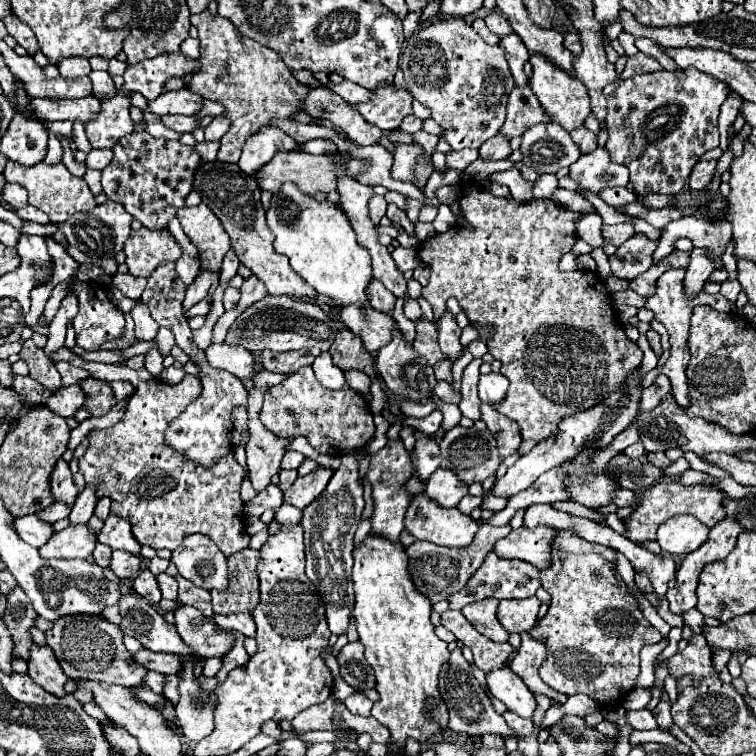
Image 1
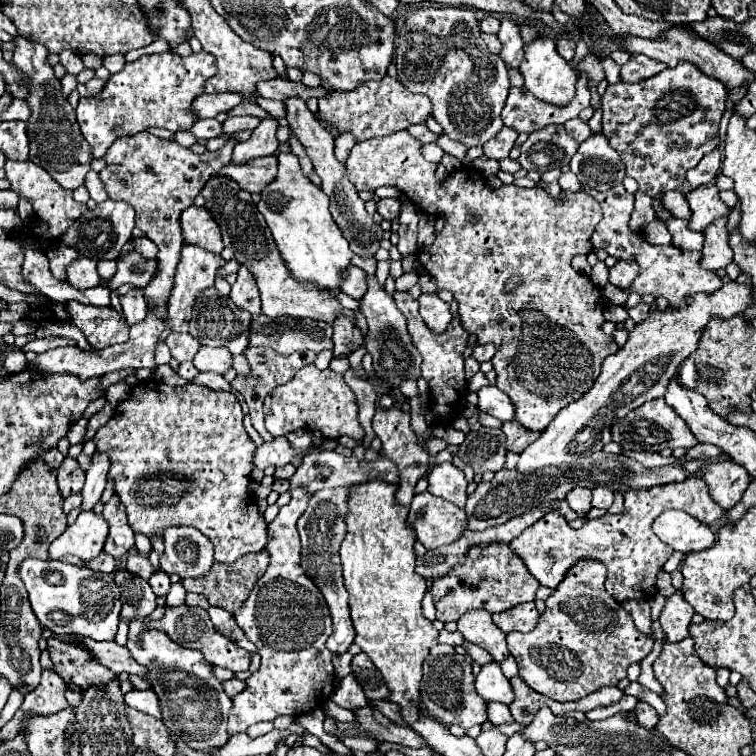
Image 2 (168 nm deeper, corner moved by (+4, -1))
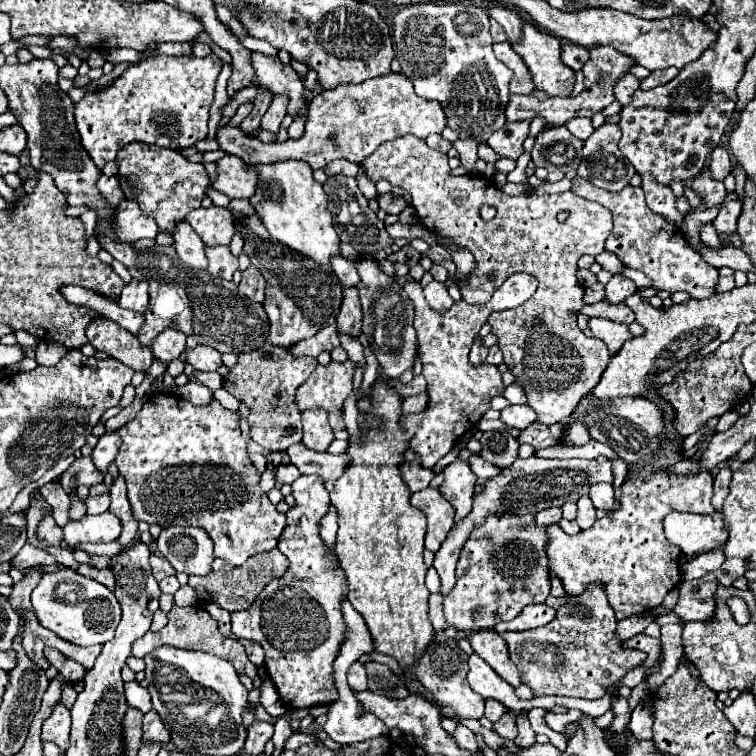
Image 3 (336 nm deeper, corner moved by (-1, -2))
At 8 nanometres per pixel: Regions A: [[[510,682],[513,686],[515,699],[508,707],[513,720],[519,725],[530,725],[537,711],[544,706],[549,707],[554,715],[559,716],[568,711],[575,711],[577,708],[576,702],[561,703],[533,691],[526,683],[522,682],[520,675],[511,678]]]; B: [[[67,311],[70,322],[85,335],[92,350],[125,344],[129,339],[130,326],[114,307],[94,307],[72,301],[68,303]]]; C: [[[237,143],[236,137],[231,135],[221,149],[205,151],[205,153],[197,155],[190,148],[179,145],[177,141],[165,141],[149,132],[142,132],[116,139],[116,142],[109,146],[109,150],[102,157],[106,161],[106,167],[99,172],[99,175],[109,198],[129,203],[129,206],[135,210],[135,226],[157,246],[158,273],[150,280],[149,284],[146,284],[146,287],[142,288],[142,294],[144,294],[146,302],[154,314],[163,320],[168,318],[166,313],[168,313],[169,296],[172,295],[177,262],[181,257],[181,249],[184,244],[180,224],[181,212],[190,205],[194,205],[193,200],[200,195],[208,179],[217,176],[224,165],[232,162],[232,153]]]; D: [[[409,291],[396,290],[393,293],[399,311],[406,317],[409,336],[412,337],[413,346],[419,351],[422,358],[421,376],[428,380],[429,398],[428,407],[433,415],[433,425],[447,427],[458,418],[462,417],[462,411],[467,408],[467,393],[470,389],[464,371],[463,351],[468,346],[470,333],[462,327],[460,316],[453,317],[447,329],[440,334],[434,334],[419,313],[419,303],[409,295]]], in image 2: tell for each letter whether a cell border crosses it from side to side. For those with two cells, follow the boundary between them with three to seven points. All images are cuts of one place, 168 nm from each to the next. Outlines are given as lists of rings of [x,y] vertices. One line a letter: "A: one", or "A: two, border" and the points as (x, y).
A: one
B: one
C: one
D: one

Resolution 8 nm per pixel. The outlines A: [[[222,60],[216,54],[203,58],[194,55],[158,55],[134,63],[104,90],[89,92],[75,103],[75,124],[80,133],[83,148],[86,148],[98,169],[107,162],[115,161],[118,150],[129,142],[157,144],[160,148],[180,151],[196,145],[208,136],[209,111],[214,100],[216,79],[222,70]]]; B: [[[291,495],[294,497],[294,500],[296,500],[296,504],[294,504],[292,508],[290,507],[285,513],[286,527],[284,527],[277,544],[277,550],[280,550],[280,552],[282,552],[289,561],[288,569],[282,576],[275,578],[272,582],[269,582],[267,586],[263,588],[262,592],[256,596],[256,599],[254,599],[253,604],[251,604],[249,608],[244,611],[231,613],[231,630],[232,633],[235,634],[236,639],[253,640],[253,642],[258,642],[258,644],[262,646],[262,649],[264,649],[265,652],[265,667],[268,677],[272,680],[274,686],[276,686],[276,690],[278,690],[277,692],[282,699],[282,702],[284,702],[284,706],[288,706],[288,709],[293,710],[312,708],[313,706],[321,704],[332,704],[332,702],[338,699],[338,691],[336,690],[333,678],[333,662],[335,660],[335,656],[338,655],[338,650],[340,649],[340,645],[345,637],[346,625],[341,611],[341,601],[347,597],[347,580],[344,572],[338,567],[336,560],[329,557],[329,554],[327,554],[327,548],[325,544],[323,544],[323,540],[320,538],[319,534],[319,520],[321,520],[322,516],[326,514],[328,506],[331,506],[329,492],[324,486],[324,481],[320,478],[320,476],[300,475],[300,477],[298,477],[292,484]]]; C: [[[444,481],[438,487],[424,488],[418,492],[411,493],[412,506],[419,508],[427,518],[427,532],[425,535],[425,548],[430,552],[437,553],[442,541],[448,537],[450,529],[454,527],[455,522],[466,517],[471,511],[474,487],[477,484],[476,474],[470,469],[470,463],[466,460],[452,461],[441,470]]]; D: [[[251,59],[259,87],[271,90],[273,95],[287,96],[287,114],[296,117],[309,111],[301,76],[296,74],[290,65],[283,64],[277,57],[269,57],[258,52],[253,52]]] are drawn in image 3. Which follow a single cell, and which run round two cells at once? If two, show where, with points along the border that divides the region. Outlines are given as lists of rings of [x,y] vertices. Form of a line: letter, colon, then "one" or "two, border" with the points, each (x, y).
A: one
B: one
C: two, border (436, 489), (454, 509), (454, 519), (456, 521)
D: one

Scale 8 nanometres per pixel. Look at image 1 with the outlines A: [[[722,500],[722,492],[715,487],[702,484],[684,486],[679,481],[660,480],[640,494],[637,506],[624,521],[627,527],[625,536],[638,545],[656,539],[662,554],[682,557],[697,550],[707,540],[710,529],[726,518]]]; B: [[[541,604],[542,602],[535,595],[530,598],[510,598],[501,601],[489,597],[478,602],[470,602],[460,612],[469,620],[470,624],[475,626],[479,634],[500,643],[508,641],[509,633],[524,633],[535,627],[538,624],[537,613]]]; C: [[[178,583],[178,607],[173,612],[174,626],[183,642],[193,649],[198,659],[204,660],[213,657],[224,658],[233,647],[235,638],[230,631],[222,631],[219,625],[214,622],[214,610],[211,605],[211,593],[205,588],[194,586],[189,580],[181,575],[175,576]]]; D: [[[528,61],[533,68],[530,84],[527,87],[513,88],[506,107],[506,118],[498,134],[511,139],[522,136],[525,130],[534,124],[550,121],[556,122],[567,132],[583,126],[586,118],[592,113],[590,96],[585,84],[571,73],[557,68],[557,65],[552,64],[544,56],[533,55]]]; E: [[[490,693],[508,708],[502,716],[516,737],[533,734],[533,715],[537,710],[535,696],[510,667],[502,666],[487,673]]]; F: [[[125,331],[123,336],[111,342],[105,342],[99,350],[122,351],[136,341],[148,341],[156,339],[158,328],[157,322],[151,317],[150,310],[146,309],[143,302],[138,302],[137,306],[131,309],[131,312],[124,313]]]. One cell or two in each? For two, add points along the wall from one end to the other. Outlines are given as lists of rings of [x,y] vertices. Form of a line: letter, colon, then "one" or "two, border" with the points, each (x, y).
A: two, border (709, 529), (693, 515), (673, 515), (656, 529), (656, 538)
B: two, border (499, 601), (495, 615), (508, 633)
C: two, border (179, 604), (199, 608), (212, 621), (214, 628), (222, 632)
D: two, border (528, 84), (536, 100), (550, 120)
E: two, border (508, 711), (510, 710), (531, 719)
F: two, border (130, 312), (134, 323), (134, 337), (137, 340)

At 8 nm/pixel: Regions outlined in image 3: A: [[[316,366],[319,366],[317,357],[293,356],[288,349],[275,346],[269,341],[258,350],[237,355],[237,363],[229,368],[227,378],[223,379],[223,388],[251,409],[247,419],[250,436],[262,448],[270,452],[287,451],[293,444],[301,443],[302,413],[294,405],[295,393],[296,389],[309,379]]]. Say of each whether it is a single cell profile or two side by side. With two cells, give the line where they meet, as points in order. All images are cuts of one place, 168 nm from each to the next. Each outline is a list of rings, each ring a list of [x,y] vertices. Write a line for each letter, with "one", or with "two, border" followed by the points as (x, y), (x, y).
A: one

